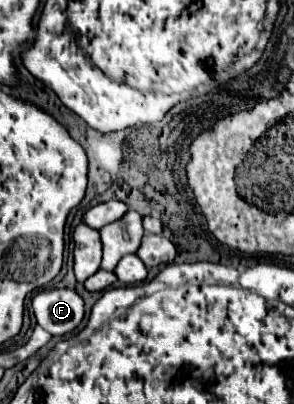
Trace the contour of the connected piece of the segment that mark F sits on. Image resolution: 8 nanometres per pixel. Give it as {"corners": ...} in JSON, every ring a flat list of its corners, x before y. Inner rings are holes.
{"corners":[[70,288,38,292,32,300,32,310,38,326,52,336,72,332,84,318,84,302]]}

